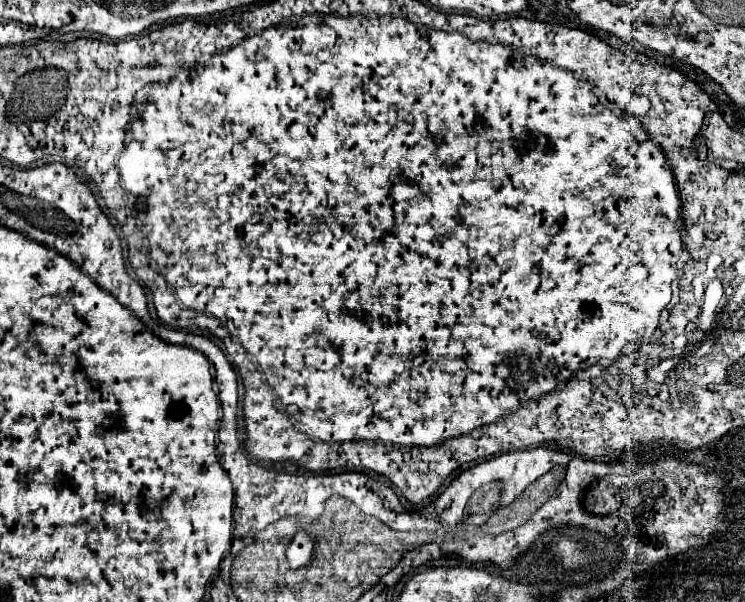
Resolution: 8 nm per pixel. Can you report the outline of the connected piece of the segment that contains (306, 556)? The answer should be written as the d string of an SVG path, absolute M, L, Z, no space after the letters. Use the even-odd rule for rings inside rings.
M299 530L295 534L295 538L291 540L291 544L287 548L287 560L289 560L291 568L305 566L311 560L313 544L315 544L315 538L311 538L309 534L305 534L303 530Z

